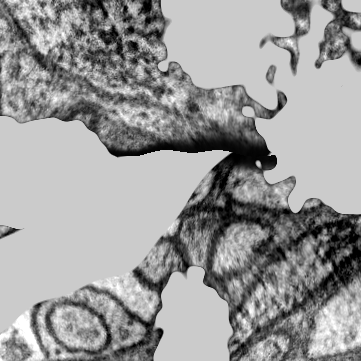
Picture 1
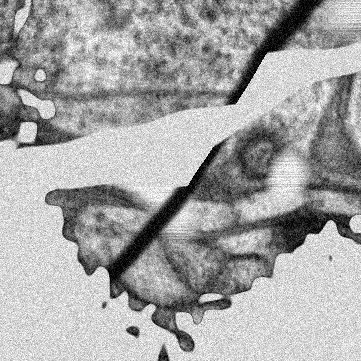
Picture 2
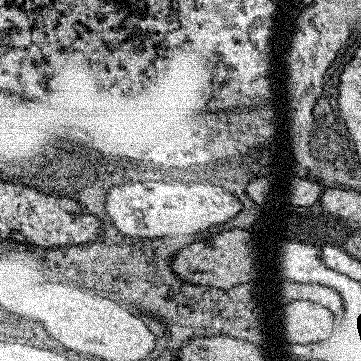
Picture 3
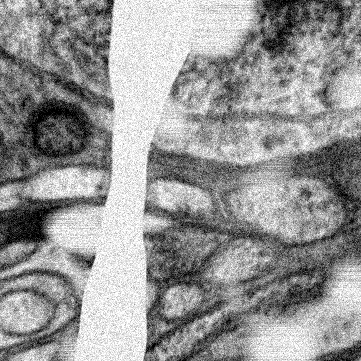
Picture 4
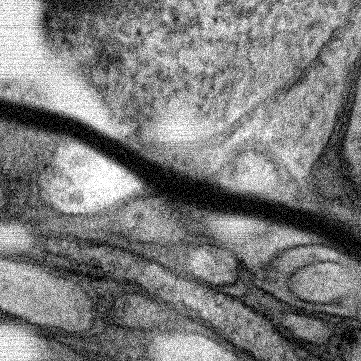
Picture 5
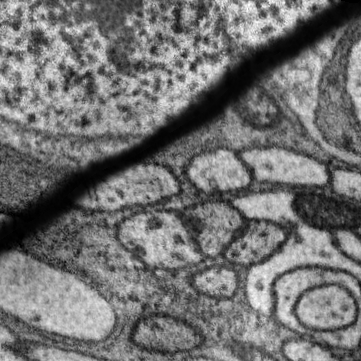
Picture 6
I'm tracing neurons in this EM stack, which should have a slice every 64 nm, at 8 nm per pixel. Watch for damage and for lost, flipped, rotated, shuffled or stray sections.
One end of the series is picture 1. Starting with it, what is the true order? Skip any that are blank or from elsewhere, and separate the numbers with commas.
1, 5, 4, 2, 6, 3

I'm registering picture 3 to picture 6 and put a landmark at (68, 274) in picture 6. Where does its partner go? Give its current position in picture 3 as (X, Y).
(105, 301)

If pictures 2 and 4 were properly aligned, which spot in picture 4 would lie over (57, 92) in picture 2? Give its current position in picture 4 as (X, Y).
(321, 112)

